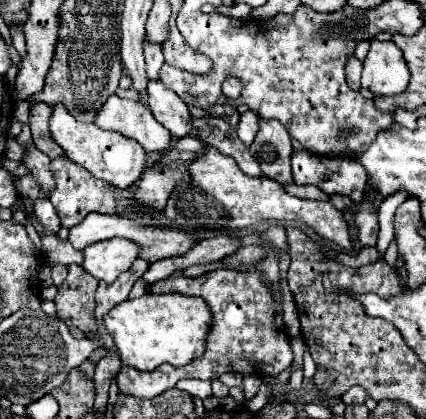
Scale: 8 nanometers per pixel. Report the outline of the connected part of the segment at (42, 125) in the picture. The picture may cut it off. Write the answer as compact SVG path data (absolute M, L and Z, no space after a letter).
M36 102L30 108L30 128L36 148L44 150L44 154L48 154L48 158L54 160L58 156L64 156L64 150L60 150L60 146L56 146L56 142L52 142L52 136L48 134L50 116L52 116L52 108L44 102Z

